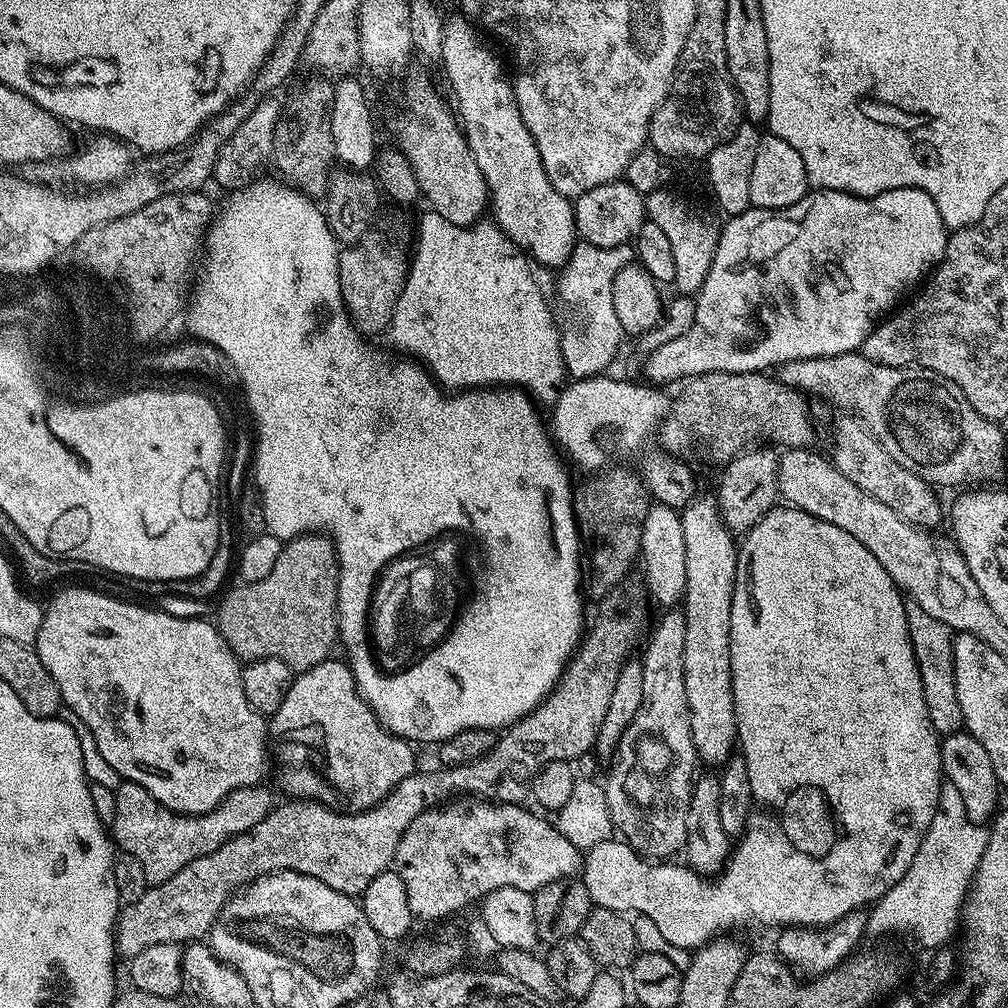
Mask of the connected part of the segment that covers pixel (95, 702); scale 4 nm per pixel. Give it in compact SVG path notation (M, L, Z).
M64 588L49 604L44 608L44 617L42 618L42 626L38 630L38 638L35 645L38 658L42 662L42 666L46 666L46 670L50 674L50 678L54 678L54 682L60 691L60 698L65 709L69 708L75 719L86 722L86 730L90 730L90 734L94 734L94 746L98 746L98 754L102 754L102 758L106 758L106 762L110 766L114 766L114 770L120 775L121 781L129 784L137 784L142 786L154 799L162 806L166 806L172 812L178 812L181 816L201 816L203 812L214 810L222 801L225 800L231 792L239 788L255 788L261 783L260 780L268 772L268 764L270 768L270 737L268 735L268 724L265 717L254 711L250 706L250 702L246 702L246 694L242 690L242 671L241 661L237 660L236 655L228 648L228 643L220 636L220 629L215 623L207 624L204 620L187 620L184 616L171 616L168 612L155 612L152 608L143 608L140 604L127 604L124 600L115 600L112 596L107 596L104 592L95 592L92 588Z

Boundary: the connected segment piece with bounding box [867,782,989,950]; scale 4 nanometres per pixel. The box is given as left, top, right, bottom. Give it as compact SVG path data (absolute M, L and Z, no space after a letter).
M944 782L940 786L940 797L934 818L930 822L930 830L922 838L922 846L918 846L918 854L914 854L914 862L882 894L875 904L871 905L868 912L868 930L867 935L888 936L891 932L897 932L898 935L913 936L924 948L931 950L940 950L945 947L944 944L952 935L957 935L958 925L962 920L964 902L968 898L968 892L972 888L972 879L978 870L978 862L982 862L982 854L988 845L989 829L982 824L975 824L966 814L966 806L962 806L962 794L958 792L953 784Z

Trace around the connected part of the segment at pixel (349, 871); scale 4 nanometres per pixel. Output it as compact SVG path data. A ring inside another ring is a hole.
M617 586L599 601L600 613L596 621L591 621L580 647L569 661L563 676L555 690L541 702L528 716L513 724L497 739L495 746L482 758L457 768L441 767L440 772L417 771L408 776L383 800L364 812L341 812L319 804L317 800L297 800L288 798L285 804L277 803L266 818L250 830L230 838L218 850L209 856L194 858L190 866L178 870L174 878L161 884L145 887L145 892L133 904L125 903L120 915L116 917L116 951L121 957L131 958L142 954L146 946L159 944L187 945L189 942L200 942L207 937L214 926L216 915L224 909L225 904L240 891L241 888L257 880L260 876L268 876L271 872L304 872L307 876L326 882L330 890L338 890L353 898L363 897L366 886L374 882L378 874L389 871L393 867L398 842L406 834L406 830L414 818L418 818L429 806L440 806L445 802L463 794L468 798L479 798L497 804L520 804L529 799L532 783L536 775L550 762L566 760L576 762L579 756L591 753L596 746L596 735L606 719L606 710L610 707L610 698L614 694L614 686L618 682L618 674L622 666L633 655L632 647L636 644L636 636L643 637L648 624L647 599L640 600L636 592L625 586Z

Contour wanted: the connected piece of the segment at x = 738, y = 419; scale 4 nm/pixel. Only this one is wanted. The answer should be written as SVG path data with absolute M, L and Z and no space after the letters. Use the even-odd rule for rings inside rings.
M711 372L691 377L684 386L684 393L675 397L671 412L660 425L658 433L659 447L677 458L683 457L683 452L696 440L697 446L712 463L723 466L749 443L748 436L756 436L759 432L784 444L785 449L815 445L812 443L816 440L816 424L804 401L807 400L805 393L786 386L775 375Z

